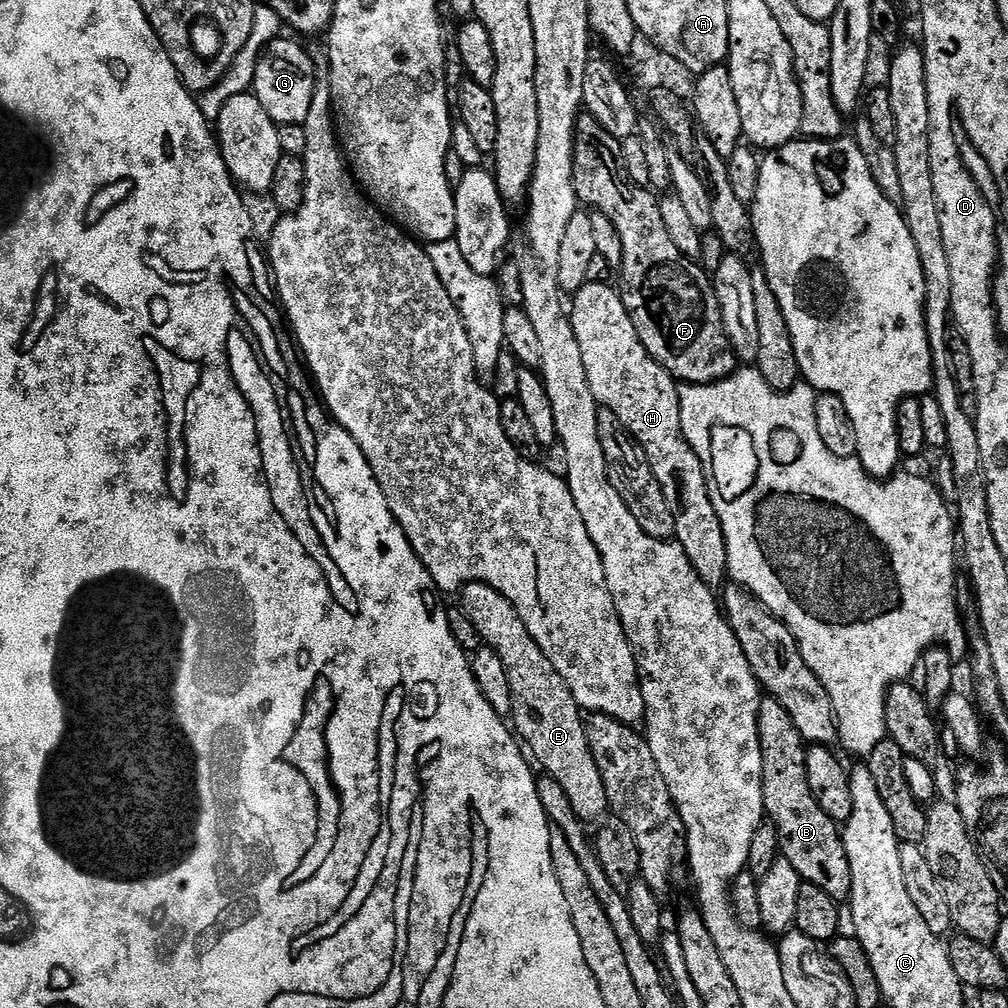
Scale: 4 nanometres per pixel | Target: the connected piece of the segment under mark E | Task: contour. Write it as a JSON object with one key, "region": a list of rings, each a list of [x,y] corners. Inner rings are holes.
{"region":[[[468,584],[458,599],[459,607],[477,628],[481,641],[501,658],[513,696],[510,720],[526,748],[528,743],[531,759],[537,765],[540,763],[550,779],[562,786],[566,798],[570,798],[570,806],[574,806],[574,814],[578,814],[581,821],[599,821],[609,811],[606,786],[602,786],[598,762],[594,762],[588,745],[588,729],[582,719],[582,710],[576,705],[570,686],[566,686],[562,674],[554,670],[550,658],[546,658],[538,642],[534,642],[530,630],[526,630],[516,607],[502,593],[488,584]]]}

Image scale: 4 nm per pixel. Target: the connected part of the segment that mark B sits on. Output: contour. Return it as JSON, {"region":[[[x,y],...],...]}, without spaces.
{"region":[[[765,695],[758,710],[758,734],[764,759],[764,811],[776,823],[782,856],[789,860],[811,887],[844,902],[852,894],[852,871],[841,829],[818,806],[806,778],[806,741],[798,734],[786,706]]]}

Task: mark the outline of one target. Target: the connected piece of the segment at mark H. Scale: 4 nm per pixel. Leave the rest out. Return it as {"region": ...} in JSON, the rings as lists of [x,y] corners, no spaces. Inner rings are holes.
{"region":[[[589,282],[581,286],[570,300],[570,319],[572,321],[572,329],[578,338],[578,350],[582,350],[582,364],[586,366],[586,378],[590,382],[590,390],[594,394],[597,405],[600,408],[609,408],[614,410],[614,414],[618,414],[618,418],[623,422],[628,430],[628,435],[640,445],[644,456],[648,459],[648,464],[654,470],[654,474],[658,478],[658,482],[664,487],[664,493],[668,499],[668,505],[672,507],[672,513],[676,519],[676,534],[675,539],[678,541],[681,548],[684,549],[686,555],[690,558],[690,562],[694,566],[694,570],[698,574],[698,578],[702,578],[702,582],[707,588],[720,590],[725,587],[726,581],[729,579],[728,571],[728,547],[726,546],[726,538],[722,530],[722,522],[718,518],[718,510],[714,510],[714,502],[712,501],[712,491],[708,488],[708,474],[700,456],[695,450],[690,447],[688,440],[684,436],[682,430],[682,418],[680,417],[680,389],[677,381],[667,372],[664,367],[657,362],[646,350],[646,346],[642,346],[642,342],[638,338],[638,330],[634,330],[634,322],[628,313],[628,307],[624,305],[624,297],[619,291],[616,292],[608,284],[595,284]]]}

